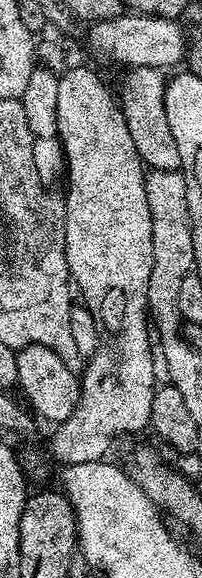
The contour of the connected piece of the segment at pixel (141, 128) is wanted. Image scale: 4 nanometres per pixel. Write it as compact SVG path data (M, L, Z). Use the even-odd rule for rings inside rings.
M136 66L127 69L125 73L122 78L122 94L120 90L120 105L128 124L128 132L132 135L132 144L136 144L136 152L150 170L181 171L180 152L172 136L166 111L167 75L162 70L147 66Z

